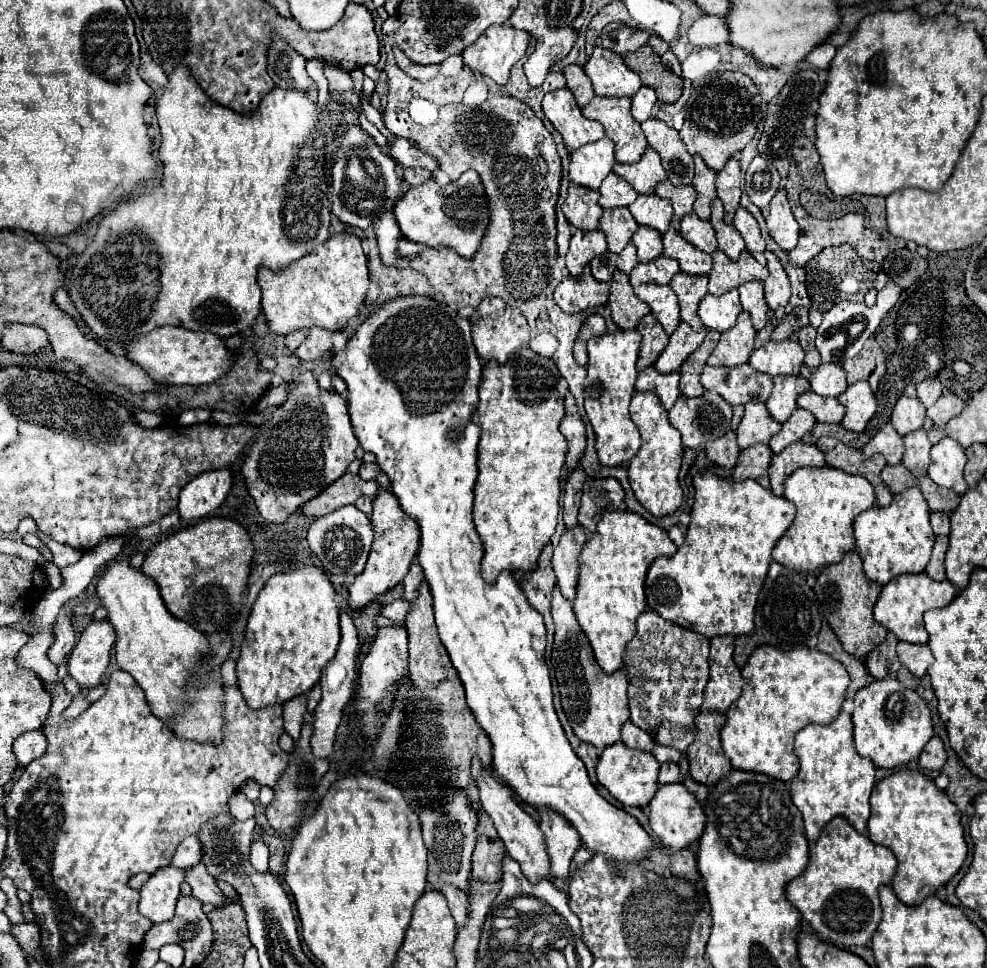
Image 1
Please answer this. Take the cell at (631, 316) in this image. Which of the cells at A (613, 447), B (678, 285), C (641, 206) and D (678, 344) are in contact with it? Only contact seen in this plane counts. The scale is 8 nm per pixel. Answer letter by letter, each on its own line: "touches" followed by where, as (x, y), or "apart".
A: touches (627, 329)
B: apart
C: apart
D: apart

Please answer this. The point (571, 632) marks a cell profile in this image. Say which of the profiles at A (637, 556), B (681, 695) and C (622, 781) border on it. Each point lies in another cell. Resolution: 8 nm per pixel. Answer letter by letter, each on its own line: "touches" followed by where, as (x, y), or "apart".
A: touches (590, 643)
B: touches (627, 692)
C: touches (611, 744)

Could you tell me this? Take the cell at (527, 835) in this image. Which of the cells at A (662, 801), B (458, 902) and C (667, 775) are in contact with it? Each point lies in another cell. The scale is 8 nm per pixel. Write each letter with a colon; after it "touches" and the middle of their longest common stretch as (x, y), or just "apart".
A: apart
B: apart
C: apart

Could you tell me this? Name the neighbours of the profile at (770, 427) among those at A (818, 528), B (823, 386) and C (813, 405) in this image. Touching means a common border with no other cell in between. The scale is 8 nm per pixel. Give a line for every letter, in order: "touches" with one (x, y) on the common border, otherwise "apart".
A: apart
B: apart
C: apart

